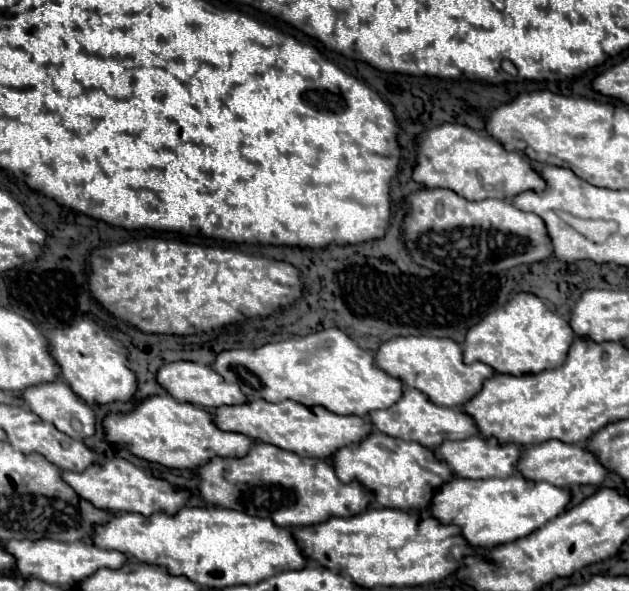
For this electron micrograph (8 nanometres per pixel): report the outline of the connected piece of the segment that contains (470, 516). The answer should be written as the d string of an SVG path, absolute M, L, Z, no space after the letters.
M522 475L508 479L462 479L438 487L432 497L430 513L438 521L456 523L464 527L464 537L474 547L492 549L516 539L528 537L550 519L558 517L570 503L570 489L550 485L546 481L530 481Z

